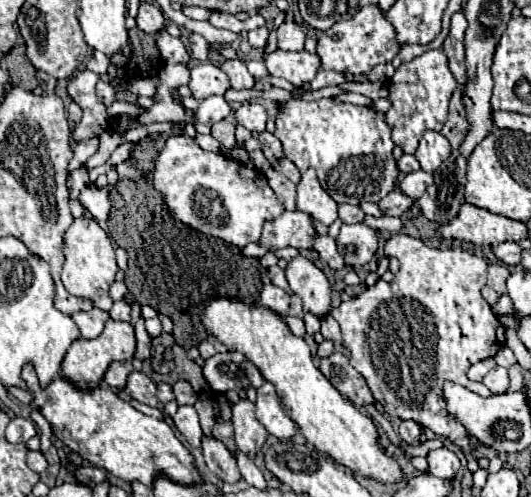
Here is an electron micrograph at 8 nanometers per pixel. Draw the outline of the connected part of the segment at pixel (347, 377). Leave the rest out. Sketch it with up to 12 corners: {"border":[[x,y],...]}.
{"border":[[343,353],[319,359],[319,369],[353,405],[373,403],[363,375]]}

